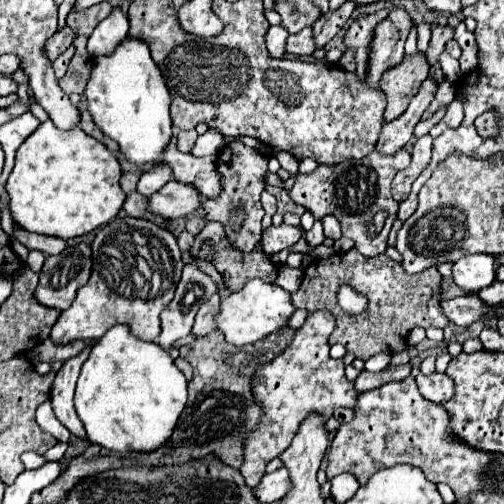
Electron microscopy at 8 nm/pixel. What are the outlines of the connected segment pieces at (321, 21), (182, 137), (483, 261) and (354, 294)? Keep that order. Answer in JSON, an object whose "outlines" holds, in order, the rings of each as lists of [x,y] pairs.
{"outlines":[[[[345,1],[339,9],[321,15],[321,17],[313,23],[317,47],[323,47],[327,41],[331,41],[331,39],[341,31],[341,27],[343,27],[345,21],[351,17],[351,13],[355,11],[355,7],[357,7],[355,1]]],[[[195,129],[191,130],[180,130],[177,139],[177,149],[183,153],[189,153],[197,141],[199,133]]],[[[465,255],[453,265],[453,279],[465,291],[481,291],[483,287],[491,285],[495,275],[495,257],[493,255]]],[[[341,285],[339,293],[337,293],[339,305],[347,315],[359,315],[367,309],[369,305],[369,297],[365,293],[359,293],[357,289],[353,289],[351,285]]]]}

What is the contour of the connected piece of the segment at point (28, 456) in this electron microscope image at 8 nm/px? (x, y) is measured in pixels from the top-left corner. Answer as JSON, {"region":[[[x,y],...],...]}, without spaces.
{"region":[[[32,451],[24,452],[21,455],[21,460],[28,470],[38,469],[47,462],[44,456],[38,455]]]}

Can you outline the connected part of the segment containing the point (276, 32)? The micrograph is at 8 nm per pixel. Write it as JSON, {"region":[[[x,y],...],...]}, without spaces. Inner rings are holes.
{"region":[[[281,25],[277,27],[271,27],[267,31],[267,49],[273,57],[283,57],[285,55],[285,43],[287,43],[287,37],[289,37],[289,31],[285,31]]]}

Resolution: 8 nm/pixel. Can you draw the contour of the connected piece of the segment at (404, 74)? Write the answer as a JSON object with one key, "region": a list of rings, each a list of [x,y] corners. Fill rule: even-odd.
{"region":[[[421,51],[415,55],[405,55],[399,65],[389,67],[383,73],[379,89],[387,97],[385,121],[397,119],[397,115],[405,111],[409,99],[417,93],[417,87],[421,85],[421,79],[425,79],[425,75],[429,75],[429,63]]]}

